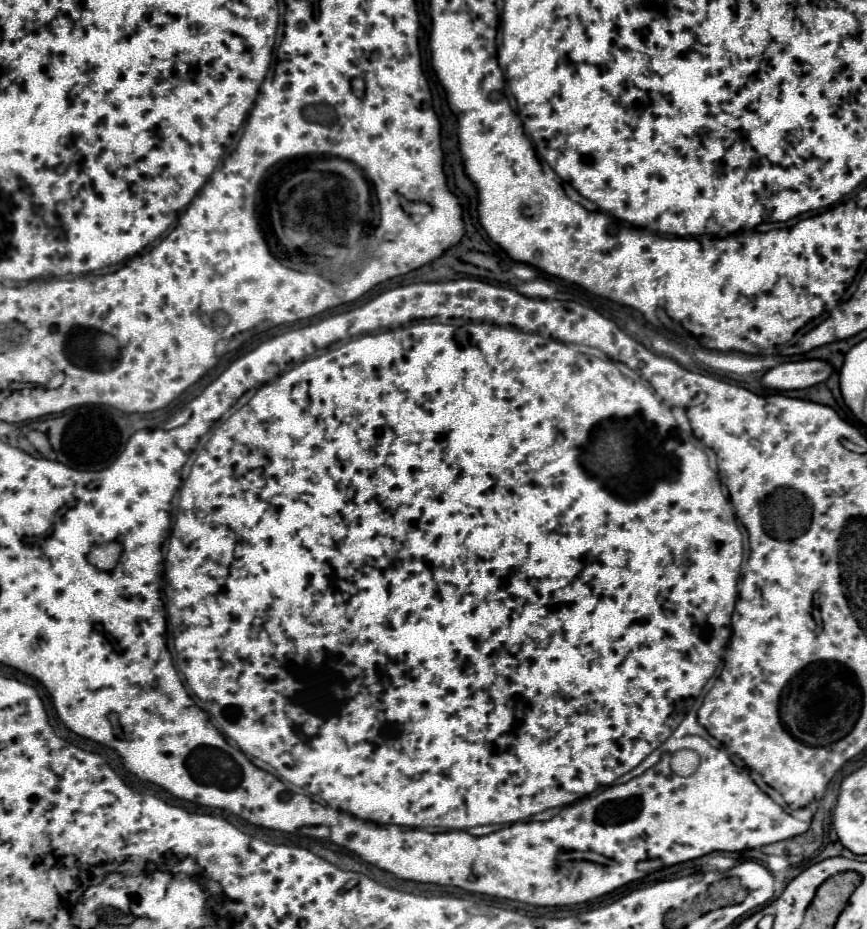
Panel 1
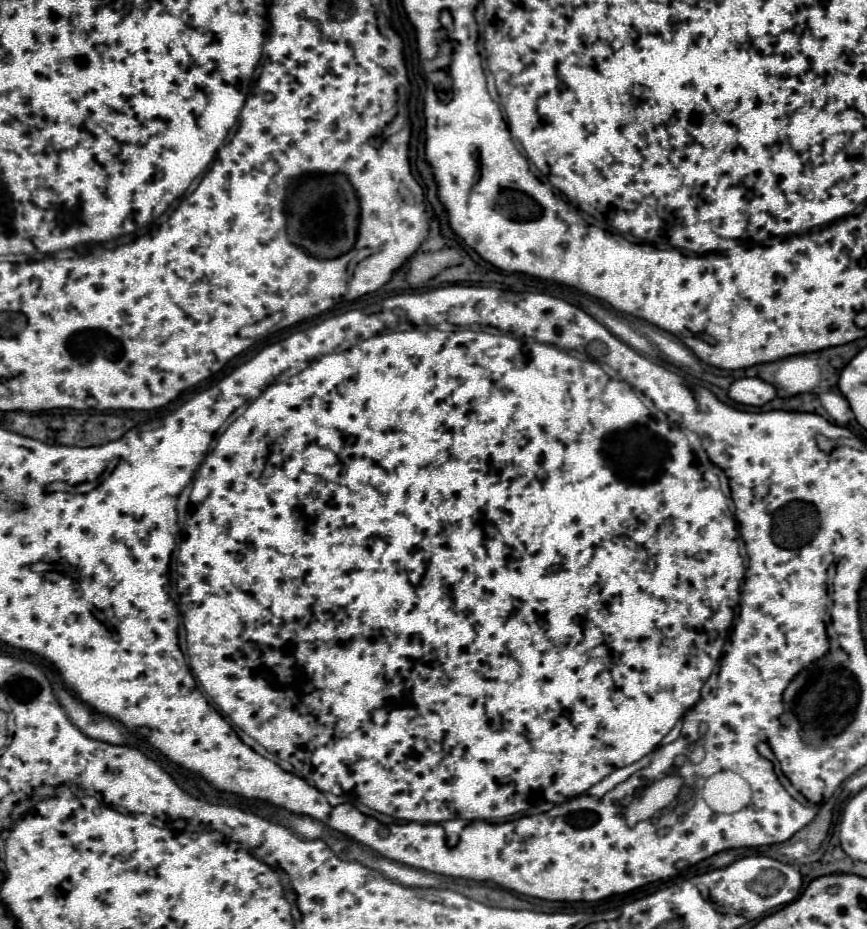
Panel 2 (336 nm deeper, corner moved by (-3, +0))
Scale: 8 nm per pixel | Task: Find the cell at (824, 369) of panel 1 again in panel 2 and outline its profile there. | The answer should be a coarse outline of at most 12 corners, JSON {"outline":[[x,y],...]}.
{"outline":[[760,377],[736,379],[728,393],[738,403],[762,407],[776,387]]}

